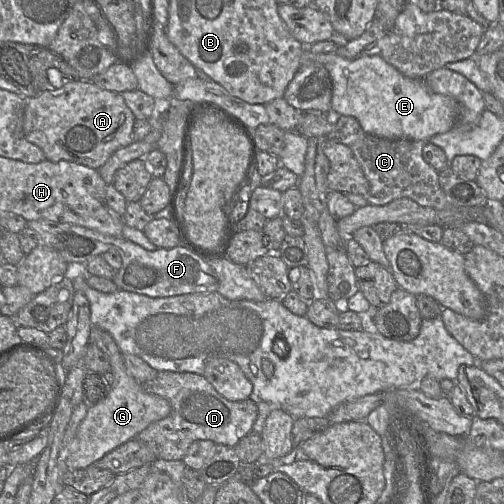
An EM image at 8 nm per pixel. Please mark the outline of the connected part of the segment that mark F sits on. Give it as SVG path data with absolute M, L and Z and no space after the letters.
M115 237L117 244L115 250L119 252L122 258L122 266L116 272L113 282L118 290L129 291L133 293L143 294L148 297L169 297L190 293L212 293L218 291L218 280L207 260L203 260L199 256L187 250L180 244L173 248L158 248L148 251L129 240L122 237Z

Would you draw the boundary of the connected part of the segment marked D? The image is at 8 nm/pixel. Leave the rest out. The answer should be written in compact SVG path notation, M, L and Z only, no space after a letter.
M158 371L154 379L140 384L146 392L167 399L171 405L171 412L167 417L152 422L136 437L148 444L155 444L158 449L158 459L182 460L196 440L211 440L215 444L234 448L241 438L252 431L258 415L257 403L254 400L229 401L221 396L203 375L191 372Z

